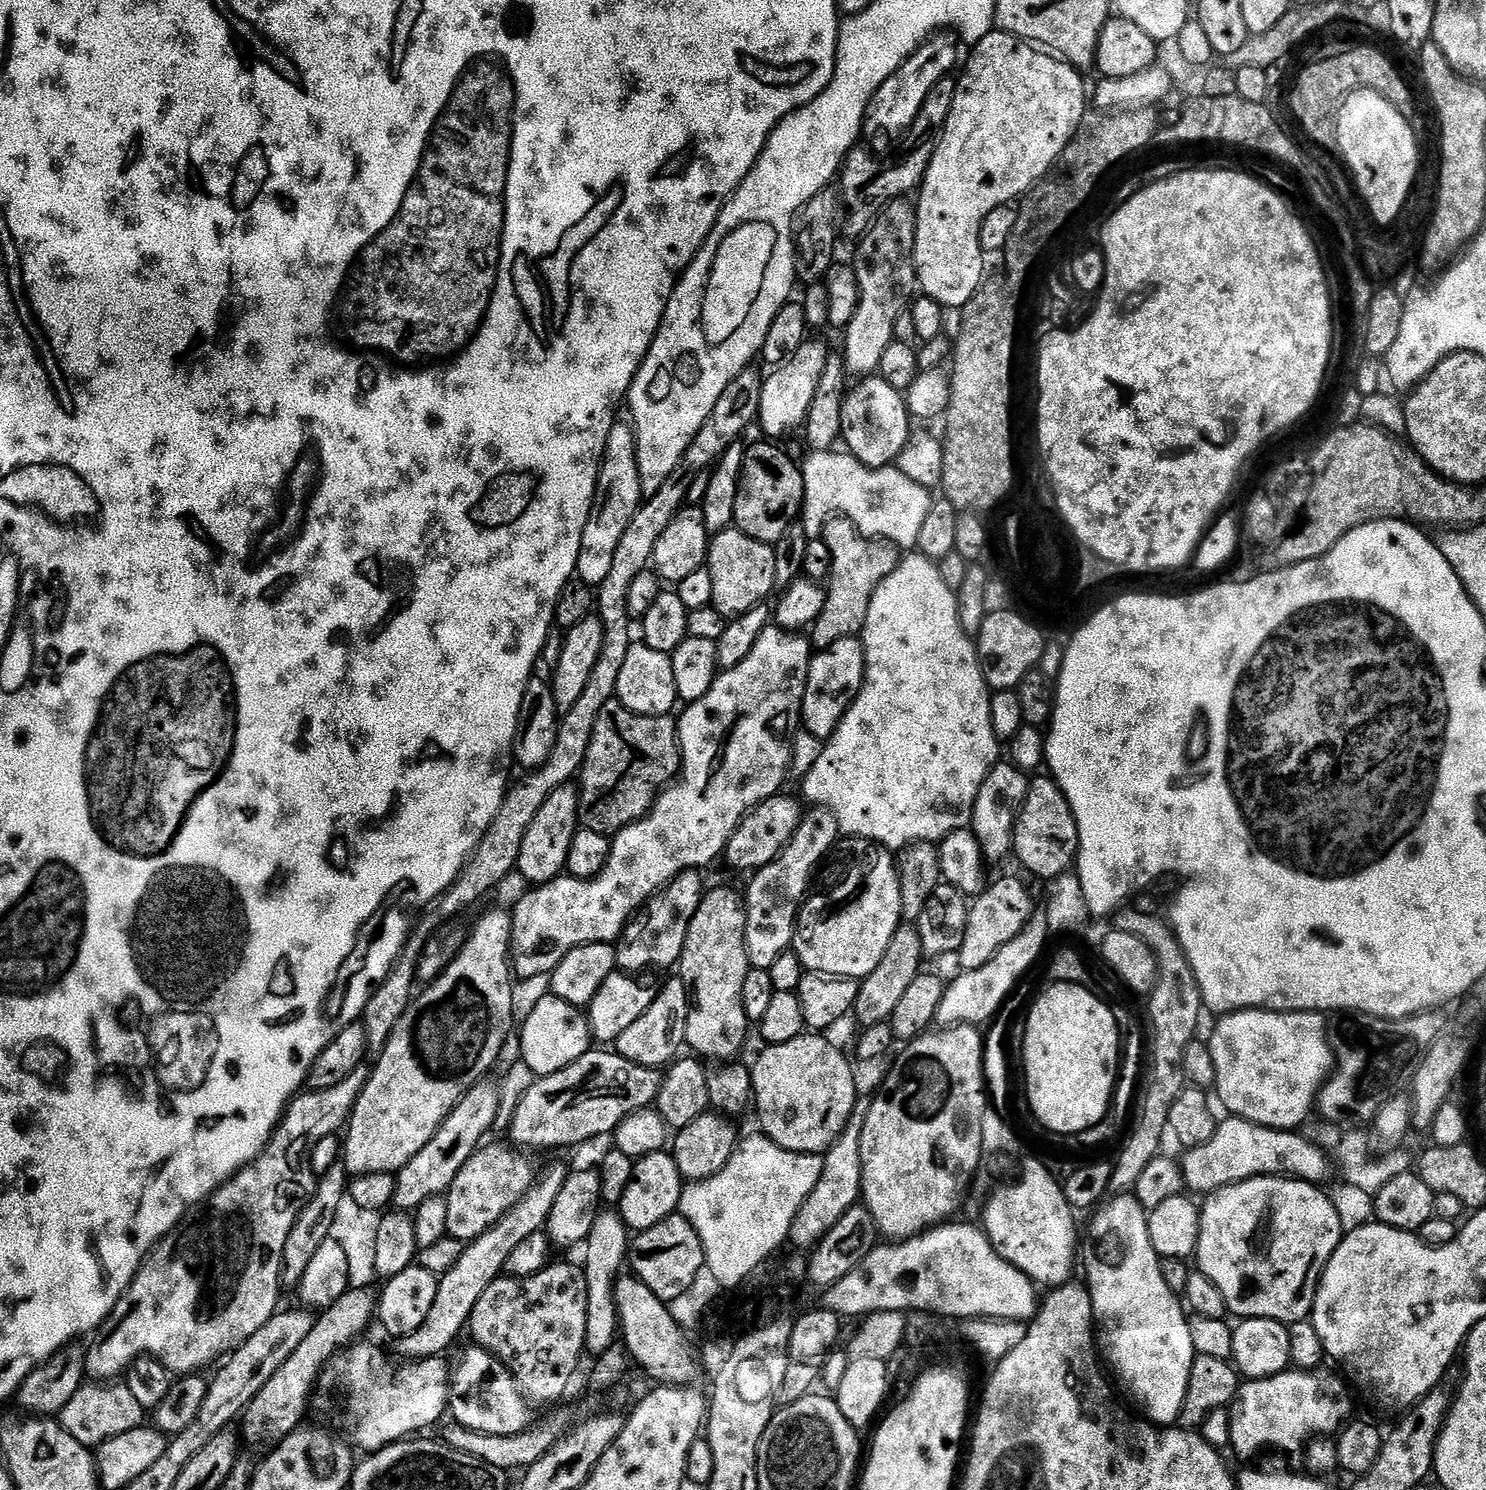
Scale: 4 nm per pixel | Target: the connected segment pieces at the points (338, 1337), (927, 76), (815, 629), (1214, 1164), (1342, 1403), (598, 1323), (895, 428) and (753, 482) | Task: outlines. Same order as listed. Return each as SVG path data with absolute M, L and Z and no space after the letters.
M371 1287L351 1288L342 1294L315 1317L315 1324L310 1334L303 1339L302 1344L292 1352L287 1353L277 1363L275 1372L269 1375L260 1393L248 1403L242 1413L244 1428L252 1436L260 1440L279 1442L291 1432L296 1431L305 1423L304 1415L308 1412L308 1395L313 1395L320 1379L320 1373L328 1367L329 1360L337 1352L357 1343L360 1336L368 1328L368 1323L373 1323L378 1312L378 1296Z
M936 34L925 40L916 52L907 56L902 66L898 66L898 70L894 70L894 74L890 74L890 78L886 78L886 82L882 82L876 92L873 92L872 97L868 99L868 111L863 122L867 135L869 132L876 140L888 140L891 136L898 135L903 128L911 126L912 119L923 108L924 99L932 87L956 63L956 67L961 63L962 56L956 53L956 44L948 36L951 35Z
M829 518L823 521L822 537L829 548L831 563L828 565L824 605L810 628L810 640L817 649L828 648L847 636L863 633L871 596L888 574L901 562L902 552L888 540L862 536L849 520Z
M1239 1118L1221 1119L1216 1125L1216 1132L1206 1142L1196 1148L1189 1148L1183 1153L1182 1167L1184 1183L1196 1192L1211 1194L1218 1188L1225 1188L1227 1184L1237 1184L1255 1176L1285 1175L1297 1180L1307 1180L1309 1184L1323 1185L1328 1176L1328 1156L1316 1144L1311 1144L1296 1130L1281 1130L1278 1128L1264 1128L1260 1124L1251 1124L1248 1120Z
M1289 1370L1265 1380L1244 1380L1230 1404L1230 1448L1248 1460L1263 1448L1296 1452L1313 1437L1331 1437L1353 1419L1352 1396L1332 1372Z
M604 1210L597 1213L591 1232L584 1243L584 1264L582 1263L582 1271L586 1280L587 1286L587 1342L585 1349L591 1357L597 1357L606 1350L612 1348L615 1345L614 1334L616 1335L618 1330L618 1309L615 1305L614 1291L615 1283L621 1273L621 1266L626 1262L628 1251L630 1248L630 1236L628 1233L627 1225L621 1219L621 1217L612 1210Z
M864 378L845 395L841 402L841 428L843 447L855 460L871 468L887 468L895 461L910 439L910 415L901 389L890 386L879 378Z
M775 443L756 444L753 448L749 447L744 454L744 461L740 467L740 484L736 487L736 497L734 498L732 518L735 527L746 533L750 538L754 538L763 544L775 545L776 540L782 541L789 535L792 527L792 519L802 512L804 503L804 473L801 465L796 464L780 448L775 448Z

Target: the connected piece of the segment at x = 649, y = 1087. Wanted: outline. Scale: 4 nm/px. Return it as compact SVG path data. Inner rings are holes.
M589 1050L582 1054L570 1066L558 1070L549 1076L536 1078L517 1103L513 1112L510 1134L517 1140L517 1145L525 1144L528 1148L568 1148L571 1144L584 1144L595 1136L615 1133L616 1127L626 1119L631 1112L647 1109L660 1093L661 1073L655 1068L643 1068L641 1064L622 1058L614 1050L596 1052Z

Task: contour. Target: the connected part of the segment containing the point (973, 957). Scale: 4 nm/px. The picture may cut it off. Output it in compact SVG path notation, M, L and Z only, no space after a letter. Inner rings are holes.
M1008 876L1005 880L996 880L987 885L971 901L968 909L968 921L964 926L964 937L960 942L958 958L961 969L975 970L990 961L997 951L1013 937L1023 931L1024 911L1032 904L1028 897L1028 888L1020 880Z

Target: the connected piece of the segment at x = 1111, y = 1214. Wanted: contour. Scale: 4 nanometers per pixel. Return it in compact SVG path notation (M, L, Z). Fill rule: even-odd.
M1113 1195L1095 1209L1096 1217L1088 1228L1088 1245L1082 1248L1082 1264L1088 1271L1086 1287L1092 1296L1092 1318L1098 1329L1098 1348L1103 1359L1116 1371L1124 1388L1140 1403L1145 1417L1157 1426L1172 1426L1180 1411L1190 1382L1190 1370L1197 1355L1190 1342L1186 1308L1163 1280L1161 1257L1150 1242L1148 1212L1135 1195Z

